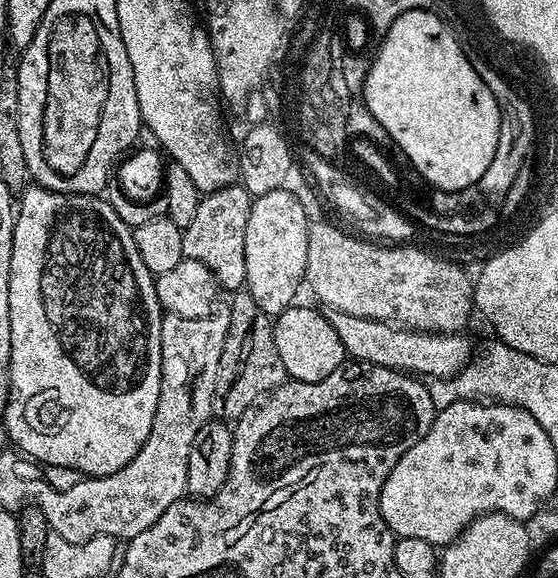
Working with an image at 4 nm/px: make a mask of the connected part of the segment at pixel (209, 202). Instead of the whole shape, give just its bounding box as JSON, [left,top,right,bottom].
[182,183,251,291]

